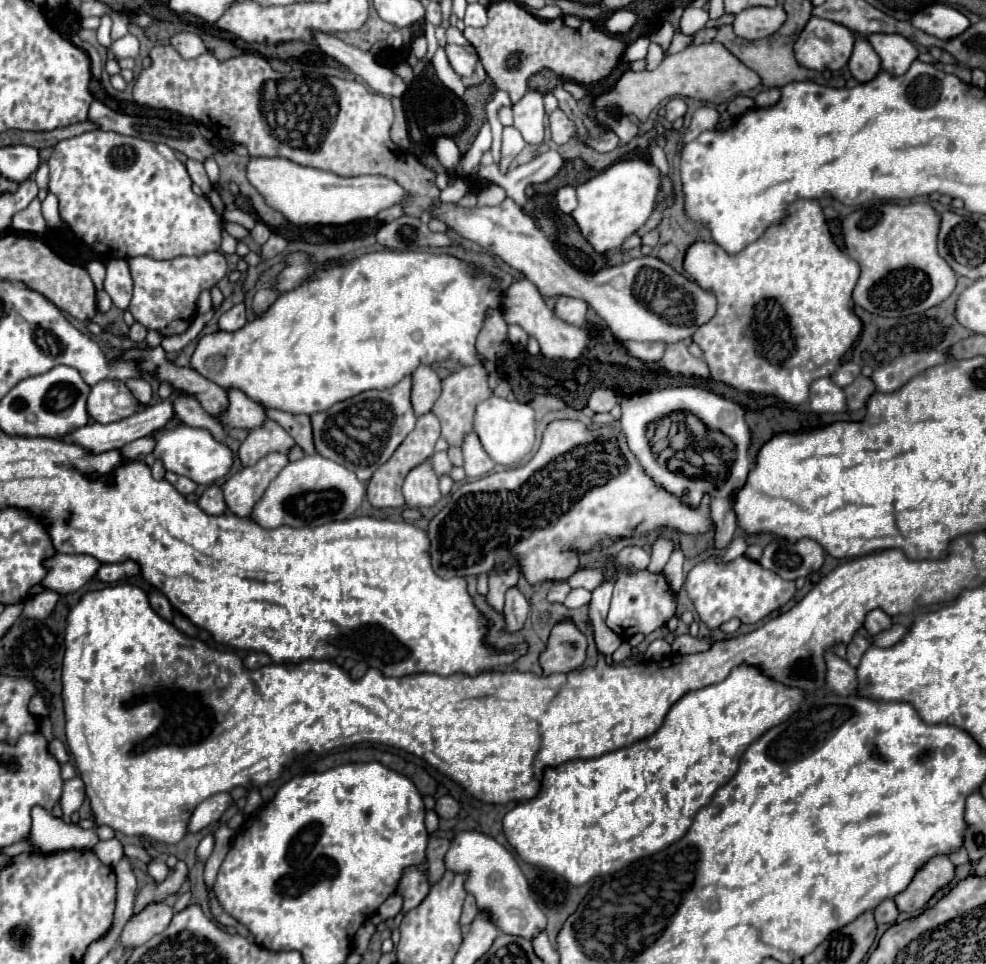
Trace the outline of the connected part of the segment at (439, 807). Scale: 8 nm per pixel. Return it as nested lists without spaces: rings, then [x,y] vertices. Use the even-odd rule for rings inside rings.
[[[451,795],[437,799],[437,805],[435,805],[435,811],[441,819],[453,819],[459,813],[459,809],[461,809],[459,803]]]

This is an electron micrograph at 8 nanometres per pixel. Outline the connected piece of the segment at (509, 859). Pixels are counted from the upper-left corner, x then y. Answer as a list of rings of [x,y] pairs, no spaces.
[[[477,831],[459,833],[451,841],[451,847],[445,855],[445,865],[455,873],[463,873],[463,871],[469,873],[465,889],[471,895],[475,895],[481,911],[491,913],[491,919],[503,933],[531,939],[535,933],[545,929],[547,919],[543,911],[537,907],[537,903],[533,901],[525,875],[521,873],[513,855],[489,835]]]

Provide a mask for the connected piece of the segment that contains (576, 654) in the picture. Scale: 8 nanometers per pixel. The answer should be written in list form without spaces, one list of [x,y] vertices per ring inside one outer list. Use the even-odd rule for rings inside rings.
[[[571,617],[555,623],[549,633],[545,651],[539,655],[543,675],[571,673],[585,663],[587,635],[573,623]]]

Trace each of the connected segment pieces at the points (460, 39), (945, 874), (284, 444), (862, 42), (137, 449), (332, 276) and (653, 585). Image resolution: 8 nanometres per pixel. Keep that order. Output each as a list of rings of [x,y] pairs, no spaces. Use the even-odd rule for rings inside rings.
[[[451,19],[451,25],[449,25],[449,29],[447,29],[447,43],[455,43],[455,45],[465,45],[465,43],[467,43],[467,39],[465,39],[463,33],[459,31],[455,19]]]
[[[947,855],[931,857],[919,871],[915,873],[913,881],[905,891],[895,895],[895,905],[899,911],[917,913],[925,907],[925,903],[953,879],[953,863]]]
[[[267,421],[263,427],[253,429],[247,439],[239,447],[239,461],[243,467],[255,465],[261,457],[269,453],[289,453],[289,449],[295,445],[291,435],[283,431],[275,421]]]
[[[857,35],[855,51],[849,59],[849,71],[859,83],[871,81],[881,71],[881,61],[865,37]]]
[[[141,437],[141,439],[135,439],[131,443],[127,443],[121,451],[123,455],[127,455],[127,459],[143,459],[147,453],[151,453],[155,447],[155,437]]]
[[[383,249],[383,251],[373,251],[373,253],[365,253],[353,261],[347,261],[343,265],[333,265],[325,271],[317,271],[311,277],[307,277],[301,285],[297,285],[295,289],[281,293],[275,303],[261,315],[257,315],[253,321],[249,321],[245,327],[237,329],[235,333],[229,331],[217,331],[217,333],[209,333],[203,335],[197,341],[197,347],[191,355],[191,367],[203,375],[205,379],[211,379],[213,383],[217,383],[219,387],[223,387],[225,391],[239,389],[243,391],[247,397],[251,397],[253,401],[269,407],[269,409],[281,409],[287,413],[305,413],[305,415],[313,415],[319,411],[327,411],[331,405],[351,399],[363,391],[369,389],[387,389],[393,387],[395,383],[399,383],[405,375],[413,373],[421,363],[435,363],[435,361],[443,361],[453,357],[453,361],[461,363],[461,365],[475,365],[479,363],[475,359],[475,339],[477,333],[481,329],[483,323],[483,311],[487,307],[497,307],[497,299],[499,299],[499,291],[491,291],[489,289],[491,279],[473,279],[469,267],[461,261],[457,261],[451,255],[431,255],[431,253],[423,253],[423,251],[391,251],[391,249]]]
[[[621,571],[621,575],[615,583],[607,625],[615,633],[619,633],[623,639],[627,639],[631,635],[631,629],[633,629],[633,635],[637,631],[649,635],[651,631],[663,627],[671,615],[675,615],[675,607],[677,607],[677,597],[669,589],[663,573],[651,575],[649,571],[637,571],[637,573]]]

